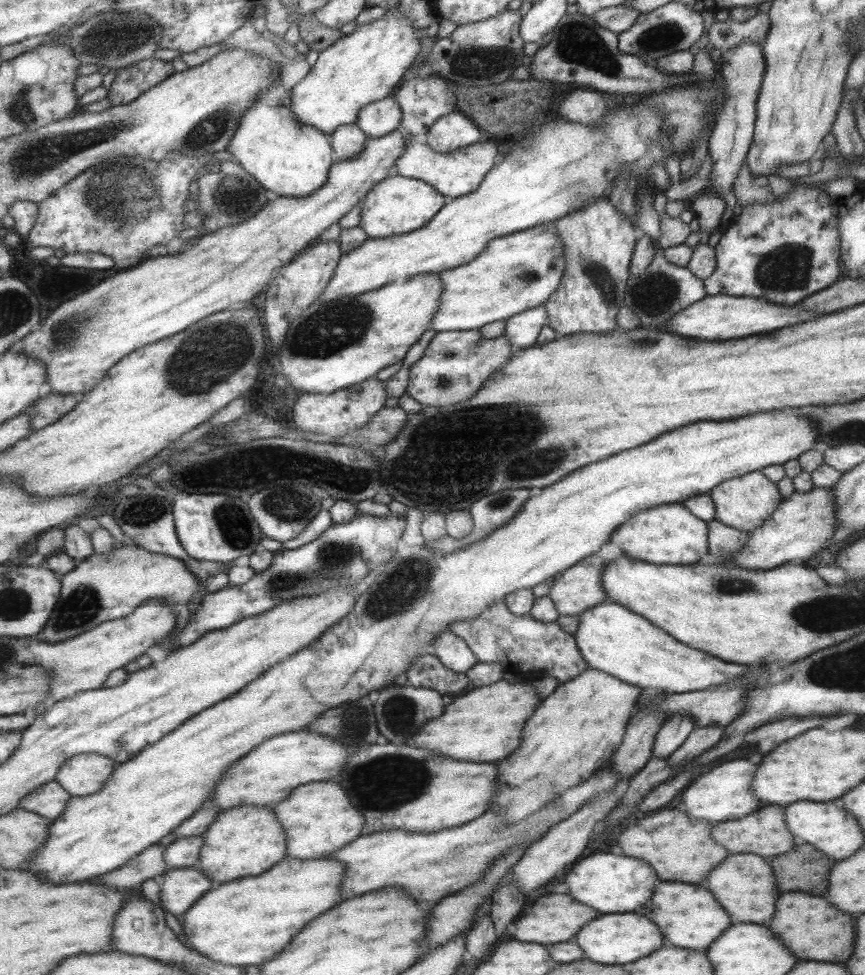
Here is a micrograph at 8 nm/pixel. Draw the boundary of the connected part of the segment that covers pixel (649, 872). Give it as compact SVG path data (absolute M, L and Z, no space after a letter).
M598 852L582 859L567 876L569 893L574 894L574 898L584 902L586 906L594 906L594 910L602 910L604 914L629 913L644 906L652 896L658 880L654 870L646 862L638 858L628 858L624 853L616 856L611 852Z

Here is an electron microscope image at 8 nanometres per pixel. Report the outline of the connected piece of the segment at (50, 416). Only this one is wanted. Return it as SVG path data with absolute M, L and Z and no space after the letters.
M49 391L44 399L38 399L38 413L34 413L34 428L42 430L72 412L80 402L80 394L62 394Z

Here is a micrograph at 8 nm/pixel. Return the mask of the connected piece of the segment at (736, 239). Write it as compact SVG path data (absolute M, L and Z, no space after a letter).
M798 185L782 195L782 199L744 206L740 215L734 216L725 226L725 232L714 250L716 270L704 279L706 294L763 298L772 304L794 306L804 297L829 288L838 281L840 247L837 200L820 187Z

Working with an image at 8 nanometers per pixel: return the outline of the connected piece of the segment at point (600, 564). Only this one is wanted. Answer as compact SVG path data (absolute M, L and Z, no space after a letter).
M590 556L561 574L552 588L552 598L564 616L582 615L593 606L608 600L604 574L608 562Z

